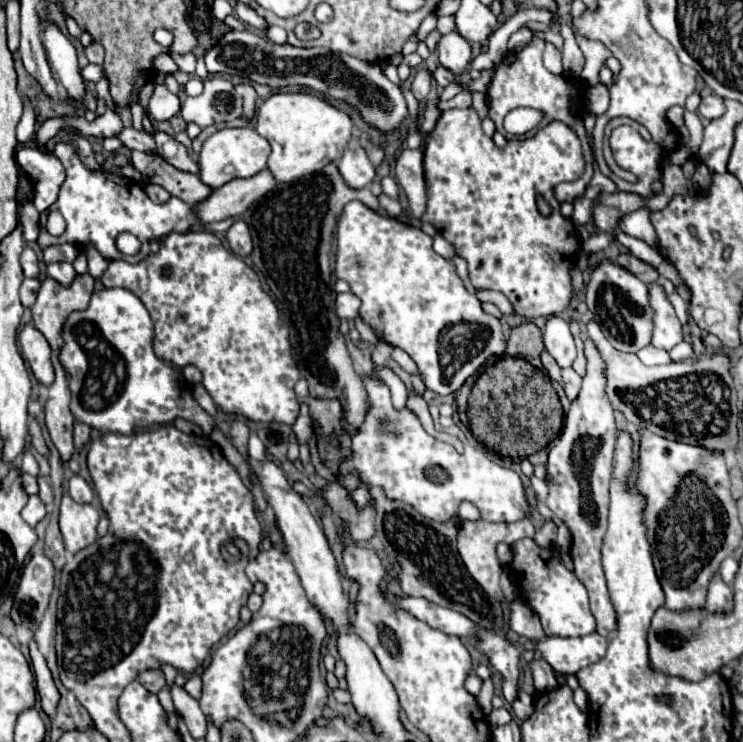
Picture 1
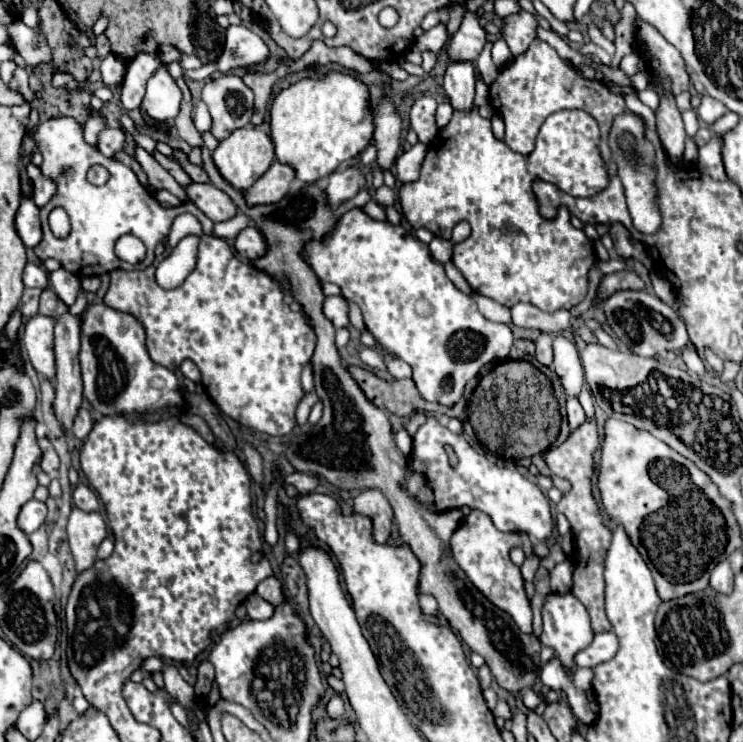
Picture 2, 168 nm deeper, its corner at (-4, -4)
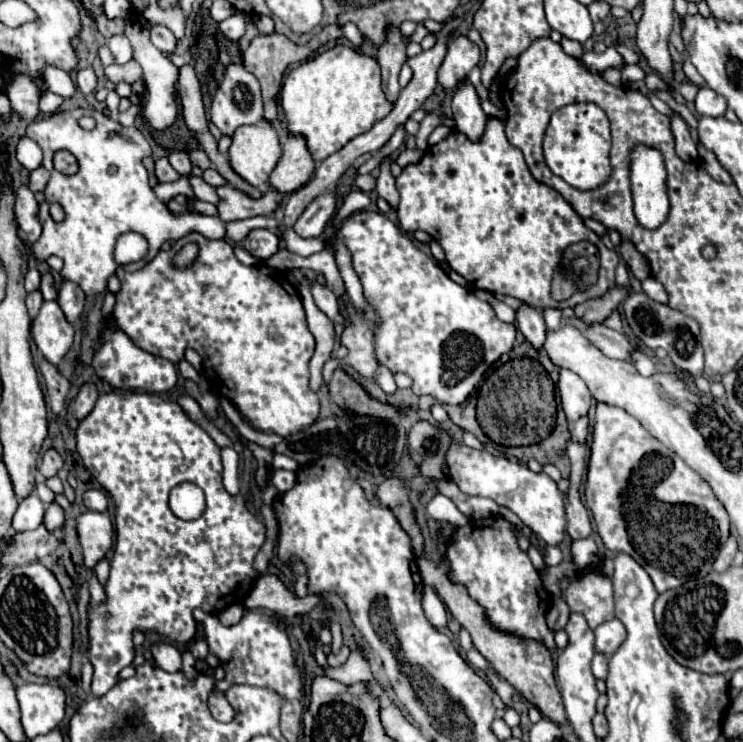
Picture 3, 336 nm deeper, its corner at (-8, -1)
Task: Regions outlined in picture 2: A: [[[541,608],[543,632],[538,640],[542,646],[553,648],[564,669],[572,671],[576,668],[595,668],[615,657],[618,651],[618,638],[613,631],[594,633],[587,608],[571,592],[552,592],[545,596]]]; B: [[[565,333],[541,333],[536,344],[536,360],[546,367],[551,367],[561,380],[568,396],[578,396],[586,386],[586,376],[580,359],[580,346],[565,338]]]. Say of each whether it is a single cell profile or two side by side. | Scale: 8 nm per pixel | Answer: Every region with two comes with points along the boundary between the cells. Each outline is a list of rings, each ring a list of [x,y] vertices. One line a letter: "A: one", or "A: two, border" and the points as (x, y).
A: two, border (595, 633), (590, 642), (573, 657), (573, 664), (576, 667)
B: two, border (553, 336), (553, 352), (551, 367)

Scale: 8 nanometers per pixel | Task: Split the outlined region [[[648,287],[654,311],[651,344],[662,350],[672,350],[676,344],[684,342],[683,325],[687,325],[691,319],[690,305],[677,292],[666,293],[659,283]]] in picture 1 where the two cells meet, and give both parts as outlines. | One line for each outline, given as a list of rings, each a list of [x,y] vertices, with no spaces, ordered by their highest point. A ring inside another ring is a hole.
[[[659,283],[649,285],[651,308],[654,311],[654,331],[651,344],[662,350],[672,350],[684,342],[683,326],[675,310],[666,298],[666,292]]]
[[[677,292],[672,294],[666,293],[666,298],[669,300],[671,306],[673,306],[675,315],[678,317],[679,322],[681,322],[681,325],[687,325],[691,319],[689,303],[685,302]]]

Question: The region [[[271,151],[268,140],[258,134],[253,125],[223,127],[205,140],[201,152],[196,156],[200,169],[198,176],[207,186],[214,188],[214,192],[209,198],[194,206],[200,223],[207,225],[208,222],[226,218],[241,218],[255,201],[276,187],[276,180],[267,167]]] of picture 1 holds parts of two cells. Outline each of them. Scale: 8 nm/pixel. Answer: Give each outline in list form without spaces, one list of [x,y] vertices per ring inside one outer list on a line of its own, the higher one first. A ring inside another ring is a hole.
[[[253,125],[217,129],[210,138],[205,140],[201,152],[196,156],[200,169],[198,176],[203,183],[214,189],[236,178],[251,178],[267,167],[271,151],[268,140],[258,134]]]
[[[266,167],[251,178],[236,178],[214,189],[209,198],[194,206],[194,212],[203,225],[231,217],[241,218],[255,201],[271,192],[276,185],[272,172]]]

